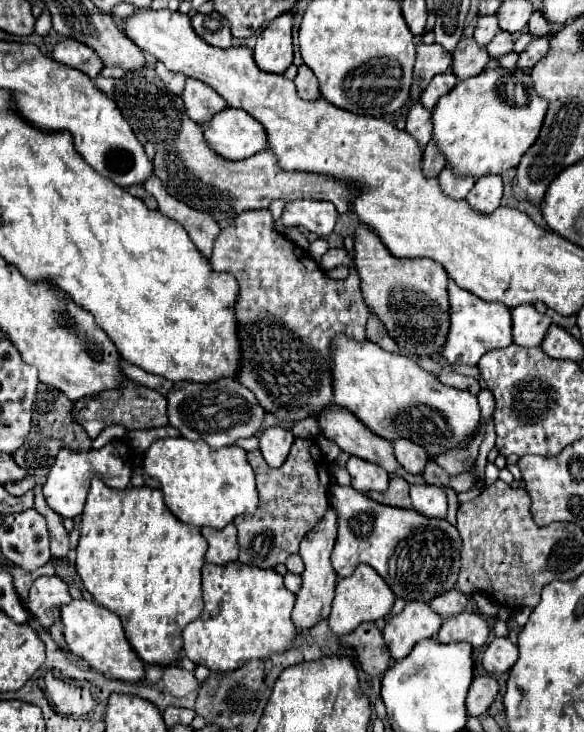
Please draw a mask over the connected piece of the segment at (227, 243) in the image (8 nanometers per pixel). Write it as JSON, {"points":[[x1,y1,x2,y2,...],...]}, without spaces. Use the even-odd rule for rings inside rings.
{"points":[[249,210,247,214,239,214,231,226,223,228,215,240,209,264,215,272,227,272,235,276,239,284,235,320,237,338,241,344,241,360,235,380,245,384,257,396,259,404,267,412,275,414,281,424,297,424,333,406,331,342,337,336,347,336,357,342,367,340,365,326,371,314,363,302,357,272,351,272,345,280,331,278,303,248,295,246,283,234,273,230,273,218,269,210]]}

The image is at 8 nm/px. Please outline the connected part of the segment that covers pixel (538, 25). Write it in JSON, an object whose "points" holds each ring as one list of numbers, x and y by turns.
{"points":[[539,10,533,12,533,16,531,16,531,20,529,20,527,26,529,26,529,32,531,32,533,36,547,34,547,30,553,28,553,24,549,24,549,22,543,18,543,12,539,12]]}

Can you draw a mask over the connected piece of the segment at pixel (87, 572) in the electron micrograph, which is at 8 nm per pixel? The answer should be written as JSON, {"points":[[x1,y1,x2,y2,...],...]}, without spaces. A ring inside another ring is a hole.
{"points":[[99,478,91,480,85,510,81,514,81,538,75,560,77,574,97,604,109,608,121,618,125,634,143,662,169,666,179,660,181,632,203,612,201,568,205,564,205,552,207,540,201,530,179,522,179,518,167,510,161,490,149,486,117,490,103,484]]}

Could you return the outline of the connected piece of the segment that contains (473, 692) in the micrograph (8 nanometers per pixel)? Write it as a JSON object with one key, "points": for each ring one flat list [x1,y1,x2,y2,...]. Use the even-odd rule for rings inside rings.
{"points":[[485,674,485,676,477,676,471,682,471,688,467,692,467,714,469,716,481,716,483,712,489,710,491,702,495,700,495,694,499,690,499,684,493,676]]}

